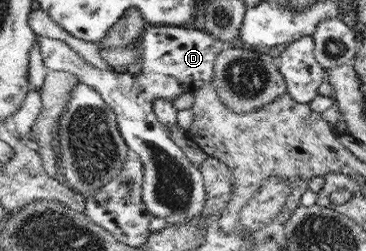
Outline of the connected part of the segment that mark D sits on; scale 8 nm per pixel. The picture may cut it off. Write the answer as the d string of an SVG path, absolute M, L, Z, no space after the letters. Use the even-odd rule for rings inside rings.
M148 26L142 33L142 37L139 40L139 43L142 44L145 48L145 55L142 59L142 68L143 71L141 74L132 75L129 74L127 71L124 73L116 73L114 70L108 69L107 65L101 64L99 66L92 65L86 60L82 59L80 55L76 54L76 51L72 49L72 47L68 46L67 43L64 41L60 41L59 39L50 39L50 37L38 37L38 46L40 46L40 54L42 55L42 60L44 60L44 65L47 67L48 71L69 71L76 75L80 82L89 85L90 87L94 88L102 97L103 100L111 107L112 111L114 111L117 126L119 127L119 132L121 136L125 139L126 145L134 151L134 153L138 154L140 161L143 162L143 168L146 170L143 173L143 202L144 205L147 207L147 210L155 217L163 217L166 219L168 225L175 226L176 224L183 224L185 221L191 220L191 217L197 216L203 212L203 207L206 201L206 192L204 187L204 182L202 179L202 174L200 174L200 168L198 165L193 164L186 158L182 150L176 146L176 143L170 138L169 131L167 127L164 127L160 121L156 118L154 114L154 103L155 99L165 99L168 101L173 101L176 99L181 93L188 93L194 92L198 88L201 88L204 84L212 81L213 76L215 75L215 61L216 57L219 56L220 53L224 52L227 49L227 45L222 42L218 41L216 38L211 38L206 31L204 31L201 26Z

